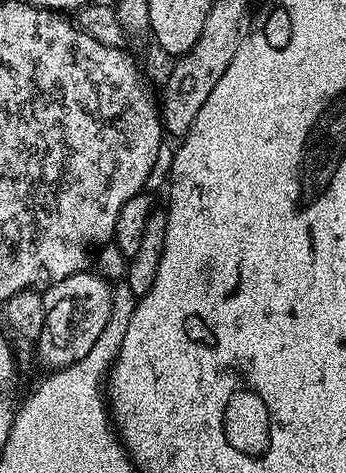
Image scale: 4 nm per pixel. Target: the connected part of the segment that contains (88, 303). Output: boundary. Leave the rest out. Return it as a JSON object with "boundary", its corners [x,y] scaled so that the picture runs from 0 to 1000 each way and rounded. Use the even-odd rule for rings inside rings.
{"boundary":[[[257,571],[202,579],[202,588],[179,588],[165,600],[136,603],[124,619],[133,647],[133,689],[110,721],[116,753],[142,772],[142,780],[188,778],[225,757],[249,757],[260,740],[272,740],[272,723],[283,723],[283,706],[295,706],[306,681],[318,681],[324,662],[327,603],[275,573]]]}

